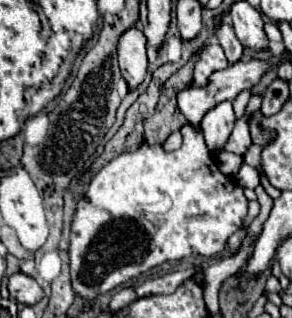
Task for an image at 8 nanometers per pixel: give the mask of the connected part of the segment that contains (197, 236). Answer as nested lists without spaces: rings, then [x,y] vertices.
[[[184,125],[182,135],[184,143],[178,151],[166,151],[162,145],[150,147],[144,143],[136,151],[114,157],[90,181],[86,195],[78,201],[70,231],[70,275],[72,287],[80,297],[94,299],[164,261],[178,261],[192,253],[204,257],[220,255],[228,237],[242,225],[248,213],[248,199],[244,197],[242,187],[220,171],[200,129]]]

